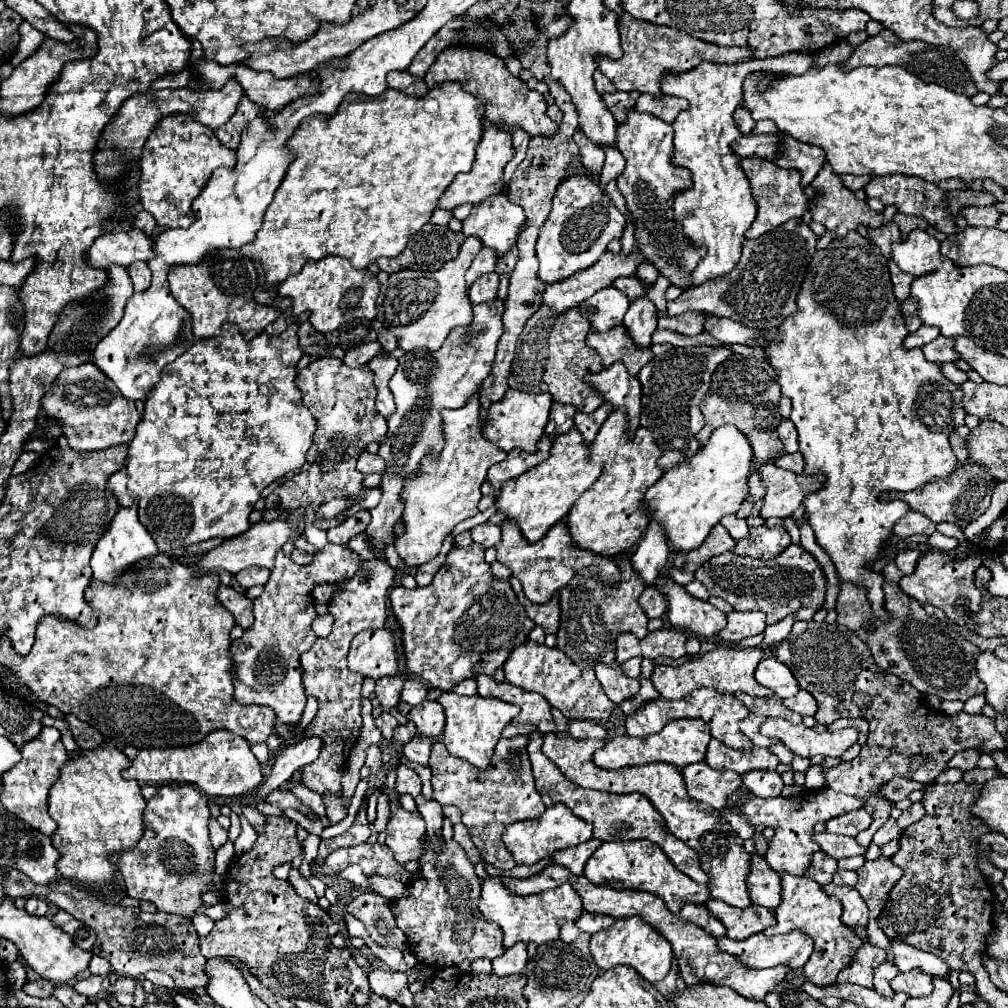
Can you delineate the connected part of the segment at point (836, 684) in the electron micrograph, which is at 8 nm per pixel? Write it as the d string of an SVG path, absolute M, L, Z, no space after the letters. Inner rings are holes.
M797 620L791 634L777 646L775 656L791 668L799 686L815 696L819 704L815 714L817 722L821 722L821 716L835 716L835 704L841 704L837 708L837 716L865 718L869 722L867 744L861 746L859 756L851 762L841 762L839 766L825 770L829 788L867 800L865 810L871 812L873 824L855 836L857 844L863 848L871 846L873 834L889 820L889 810L893 808L893 804L887 800L871 794L885 784L885 780L891 780L893 776L911 776L919 778L923 784L929 784L945 770L945 762L955 752L975 746L983 750L1007 748L1007 742L997 732L993 718L969 716L965 712L947 716L929 708L925 698L905 680L887 672L879 672L867 644L863 644L847 628L841 628L841 624ZM913 754L929 754L929 762L917 772L909 774L909 758Z

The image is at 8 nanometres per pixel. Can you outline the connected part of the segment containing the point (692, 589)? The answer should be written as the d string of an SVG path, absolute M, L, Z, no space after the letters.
M693 580L691 584L687 584L687 586L685 586L685 592L687 592L689 596L701 598L701 600L707 600L707 598L709 598L709 592L707 592L707 588L705 588L701 582L697 582L697 580Z

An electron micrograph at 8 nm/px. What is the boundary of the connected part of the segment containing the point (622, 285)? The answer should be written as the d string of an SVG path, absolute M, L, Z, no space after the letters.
M629 276L629 278L617 278L617 280L613 282L613 288L625 292L627 298L629 298L629 302L635 302L637 298L641 298L641 296L647 294L645 286L643 286L635 276Z

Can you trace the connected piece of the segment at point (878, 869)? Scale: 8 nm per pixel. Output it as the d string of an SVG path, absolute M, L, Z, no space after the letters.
M881 856L879 860L867 860L857 870L857 876L859 876L859 880L855 884L855 890L861 892L867 908L869 908L869 926L867 926L869 942L873 946L879 946L885 952L889 952L891 944L887 944L889 938L877 928L877 916L887 900L889 888L903 876L903 872L889 858Z

